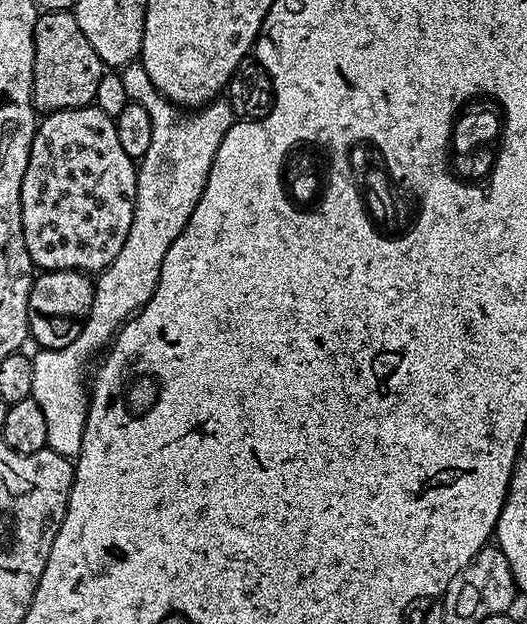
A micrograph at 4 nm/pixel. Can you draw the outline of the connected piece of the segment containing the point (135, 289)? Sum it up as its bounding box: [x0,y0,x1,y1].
[30,63,238,458]

